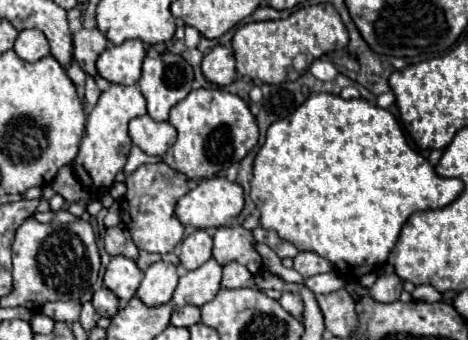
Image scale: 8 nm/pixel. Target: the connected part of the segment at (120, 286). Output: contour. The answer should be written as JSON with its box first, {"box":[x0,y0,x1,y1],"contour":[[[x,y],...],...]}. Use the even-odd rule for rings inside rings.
{"box":[104,257,144,301],"contour":[[[112,257],[108,267],[106,267],[106,273],[104,273],[104,285],[116,293],[116,297],[120,301],[130,301],[142,281],[144,273],[138,269],[136,261],[134,259],[128,259],[128,257]]]}

